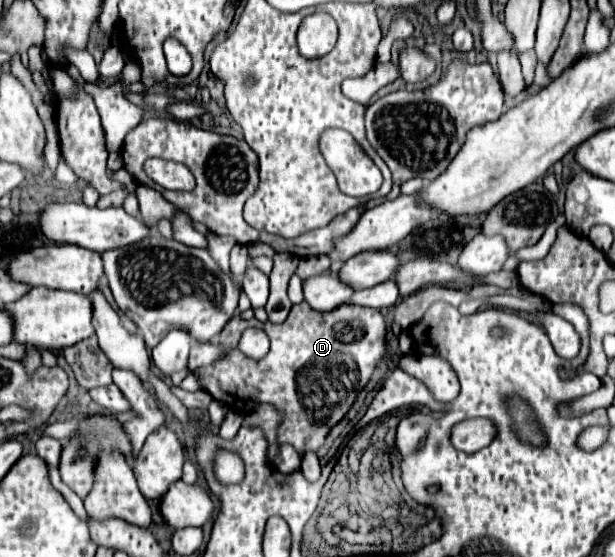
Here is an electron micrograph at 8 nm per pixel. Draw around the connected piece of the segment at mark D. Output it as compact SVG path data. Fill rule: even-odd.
M306 301L300 305L294 305L288 319L280 325L272 323L260 323L258 319L244 321L238 317L238 313L230 319L230 323L222 329L222 333L216 339L220 345L224 345L228 351L224 357L220 357L216 363L196 369L200 377L200 387L208 391L216 401L228 403L230 397L236 401L254 401L254 403L272 403L276 409L284 413L284 421L278 431L276 445L270 445L268 459L272 461L280 443L290 443L296 447L296 451L302 455L306 451L318 451L324 443L328 431L348 413L350 405L354 403L356 395L364 389L368 383L376 363L380 359L386 359L386 323L378 309L364 309L356 305L344 305L340 309L328 311L328 313L316 313L306 307ZM248 327L262 329L270 339L270 351L262 359L250 359L242 355L242 351L236 349L238 339L242 337L242 331Z

